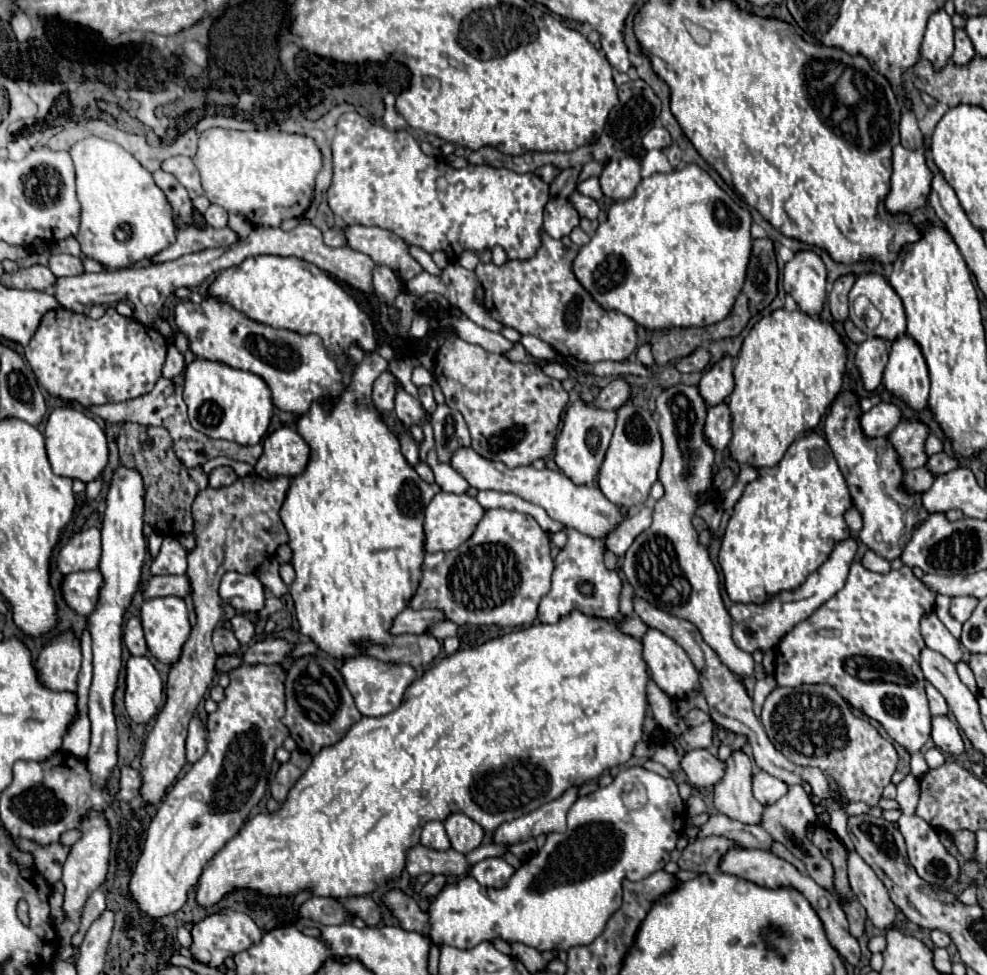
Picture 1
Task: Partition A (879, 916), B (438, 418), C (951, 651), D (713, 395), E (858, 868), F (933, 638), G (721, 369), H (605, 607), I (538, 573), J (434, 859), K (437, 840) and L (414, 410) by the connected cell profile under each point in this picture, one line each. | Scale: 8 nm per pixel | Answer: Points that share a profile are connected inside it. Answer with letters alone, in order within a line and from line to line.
A E
B
C F
D G
H
I
J
K
L

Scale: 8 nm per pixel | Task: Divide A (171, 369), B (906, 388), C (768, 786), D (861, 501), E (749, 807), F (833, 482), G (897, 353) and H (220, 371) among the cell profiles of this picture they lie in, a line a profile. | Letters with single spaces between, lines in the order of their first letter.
A
B G
C
D
E
F
H

